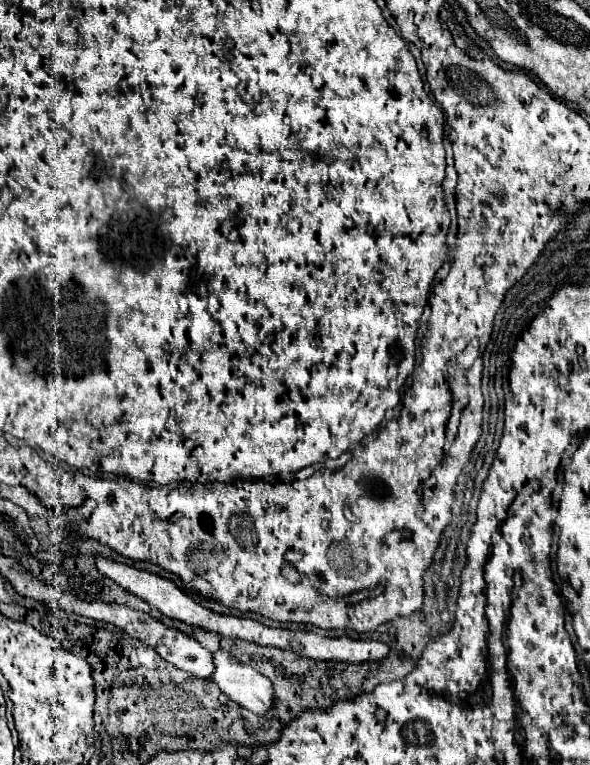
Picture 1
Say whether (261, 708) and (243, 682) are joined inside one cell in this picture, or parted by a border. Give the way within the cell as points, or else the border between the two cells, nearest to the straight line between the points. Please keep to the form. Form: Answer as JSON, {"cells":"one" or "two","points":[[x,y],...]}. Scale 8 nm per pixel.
{"cells":"one","points":[[249,695]]}

